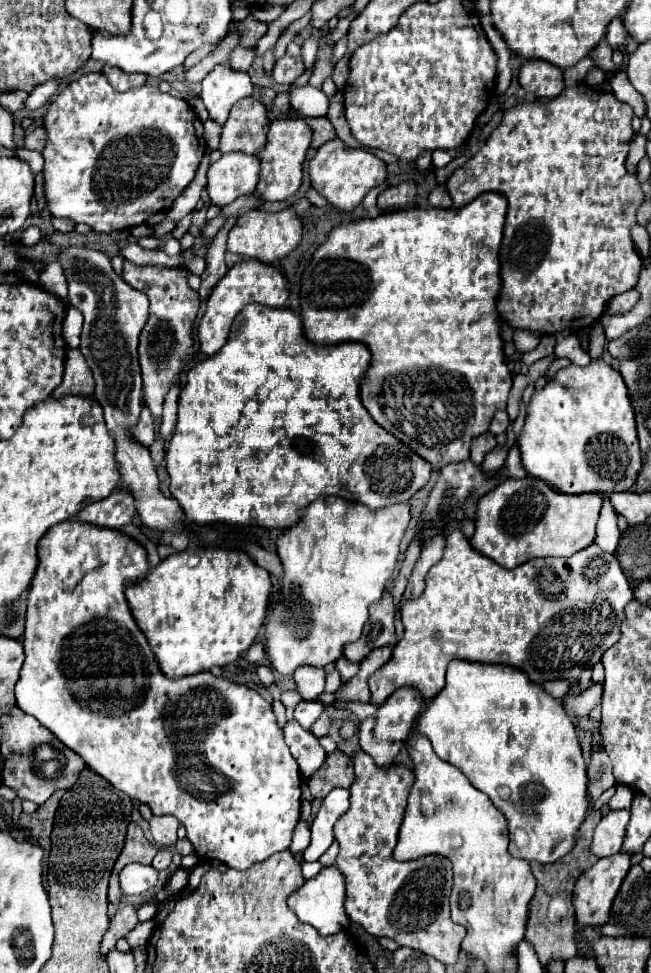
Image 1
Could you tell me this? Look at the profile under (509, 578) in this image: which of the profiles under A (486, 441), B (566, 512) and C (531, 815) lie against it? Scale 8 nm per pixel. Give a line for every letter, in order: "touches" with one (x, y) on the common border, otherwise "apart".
A: apart
B: touches (525, 561)
C: touches (484, 663)

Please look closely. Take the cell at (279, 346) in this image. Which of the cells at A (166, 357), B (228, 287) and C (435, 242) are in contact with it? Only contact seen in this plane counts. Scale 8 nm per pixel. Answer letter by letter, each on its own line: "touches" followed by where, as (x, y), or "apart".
A: touches (188, 368)
B: touches (234, 320)
C: touches (360, 392)

